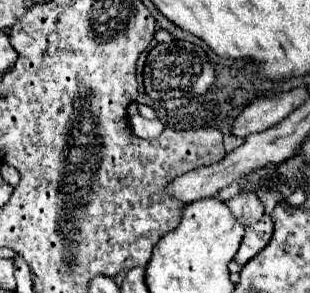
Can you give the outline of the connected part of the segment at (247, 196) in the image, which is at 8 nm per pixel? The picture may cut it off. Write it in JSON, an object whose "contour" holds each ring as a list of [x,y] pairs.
{"contour":[[[241,191],[239,195],[227,201],[233,215],[245,225],[245,237],[233,261],[229,263],[231,273],[239,273],[243,265],[255,257],[273,235],[273,219],[261,205],[259,197],[253,191]]]}

